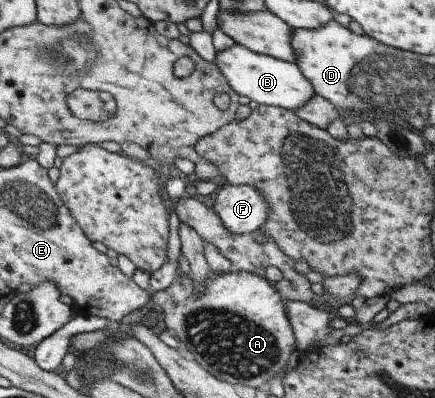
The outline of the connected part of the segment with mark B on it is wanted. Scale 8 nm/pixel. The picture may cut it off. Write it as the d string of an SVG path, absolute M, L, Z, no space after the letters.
M238 44L215 52L214 65L220 70L222 77L226 77L226 83L235 94L248 97L259 105L292 110L304 106L315 96L309 80L302 75L296 63L272 58L266 54L256 54Z

